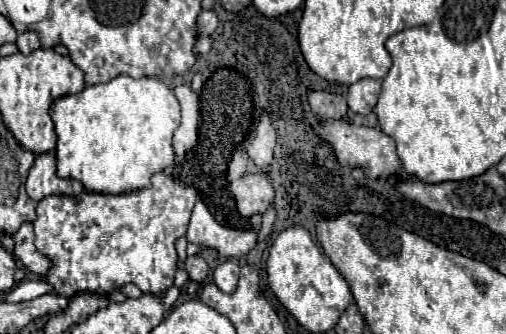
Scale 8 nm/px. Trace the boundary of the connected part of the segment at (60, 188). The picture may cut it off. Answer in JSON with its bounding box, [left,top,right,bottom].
[25,154,85,202]

